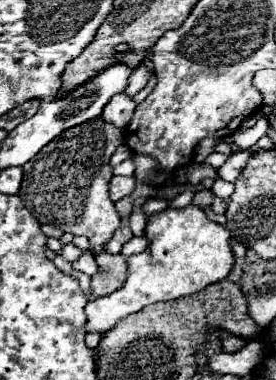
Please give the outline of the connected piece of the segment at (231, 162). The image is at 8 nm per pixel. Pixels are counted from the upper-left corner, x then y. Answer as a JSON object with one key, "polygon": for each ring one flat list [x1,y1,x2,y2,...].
{"polygon":[[248,151,232,153,232,155,226,159,226,163,224,163,222,167,218,167,218,177,220,177,222,181,230,181,230,183,234,183,234,181,238,179,240,171,244,169,248,157,252,157,252,153,248,153]]}

